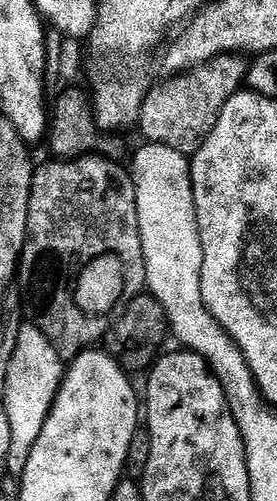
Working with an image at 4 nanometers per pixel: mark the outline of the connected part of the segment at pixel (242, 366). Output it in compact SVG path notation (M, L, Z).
M147 142L144 145L129 168L135 177L137 190L137 222L145 254L146 291L155 296L166 310L170 335L174 339L176 336L186 351L205 358L207 367L214 372L222 387L237 378L243 388L255 381L245 362L245 354L241 354L237 342L233 342L217 318L209 314L201 294L203 247L193 198L191 160L188 153L178 152L164 144Z

